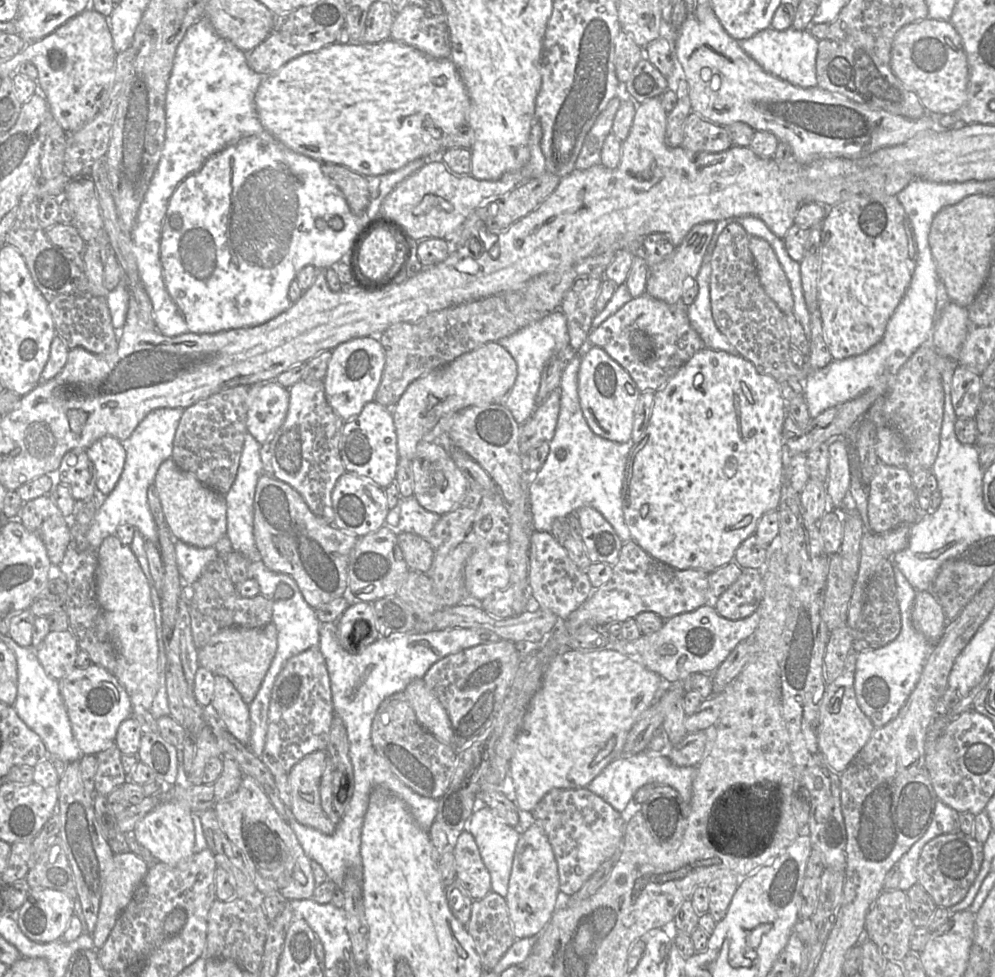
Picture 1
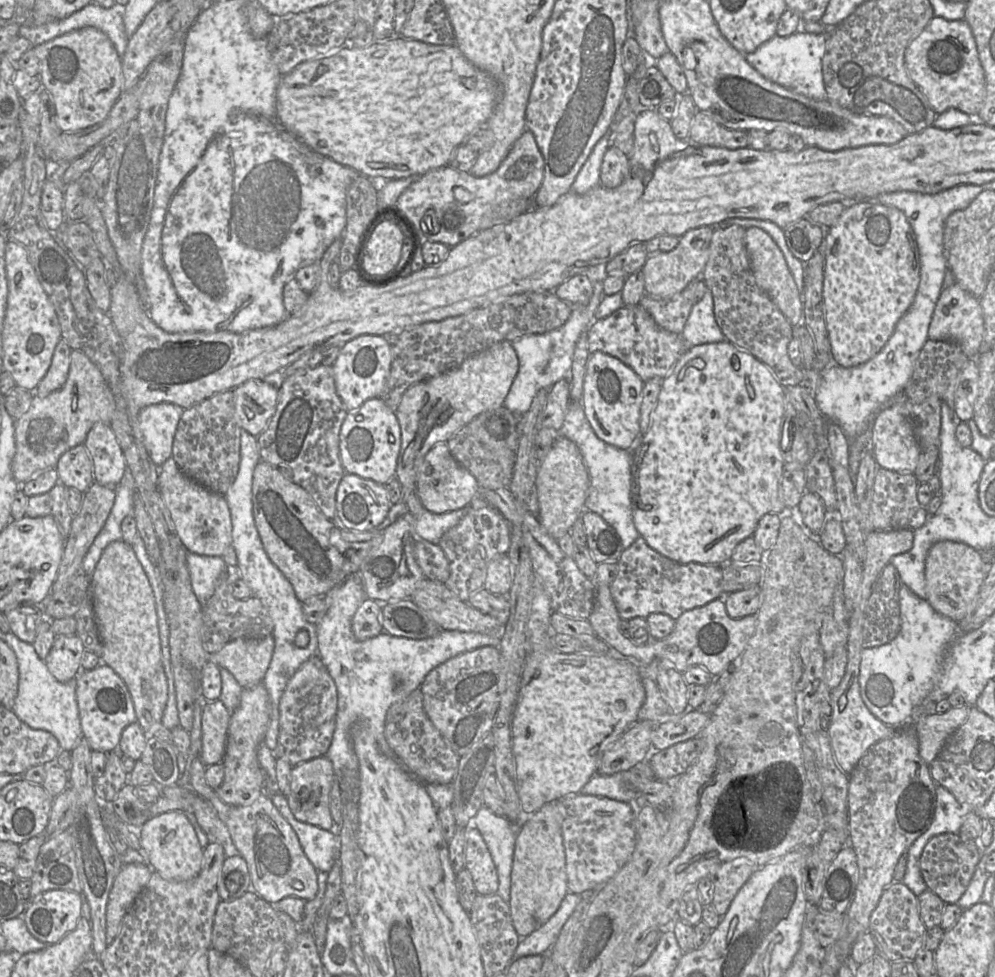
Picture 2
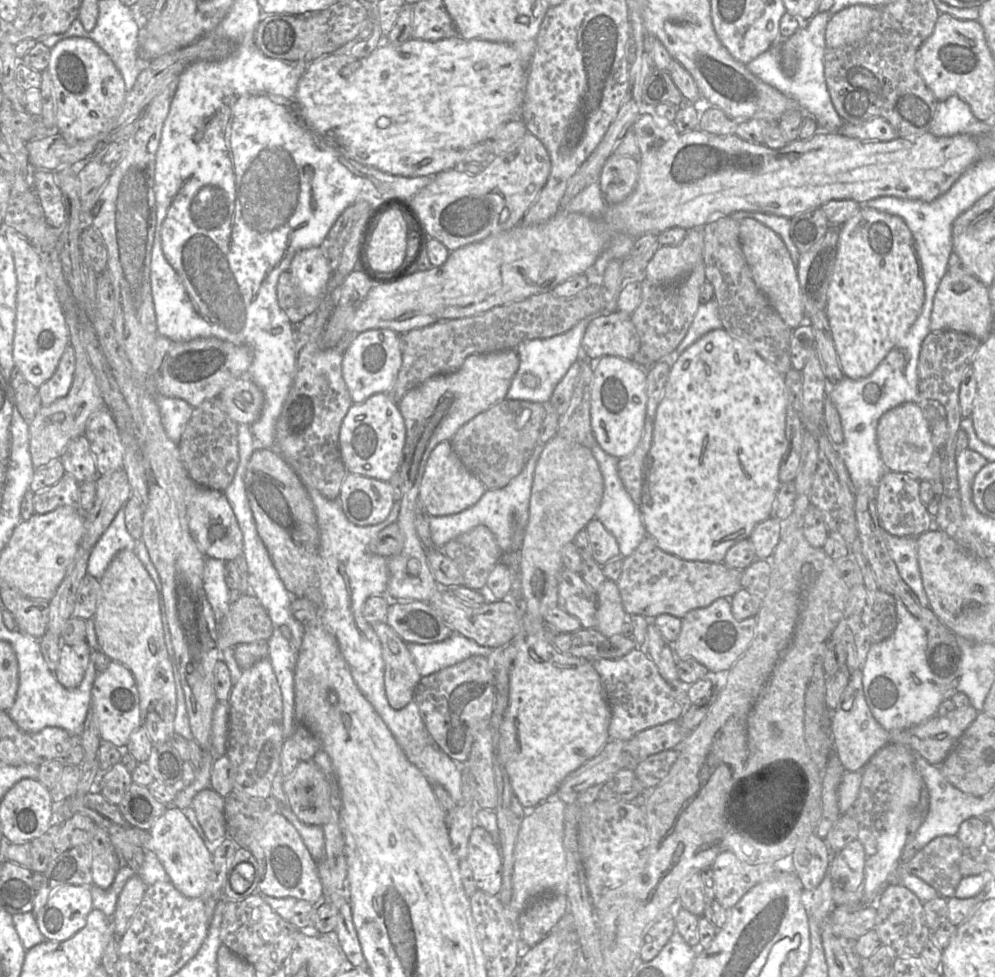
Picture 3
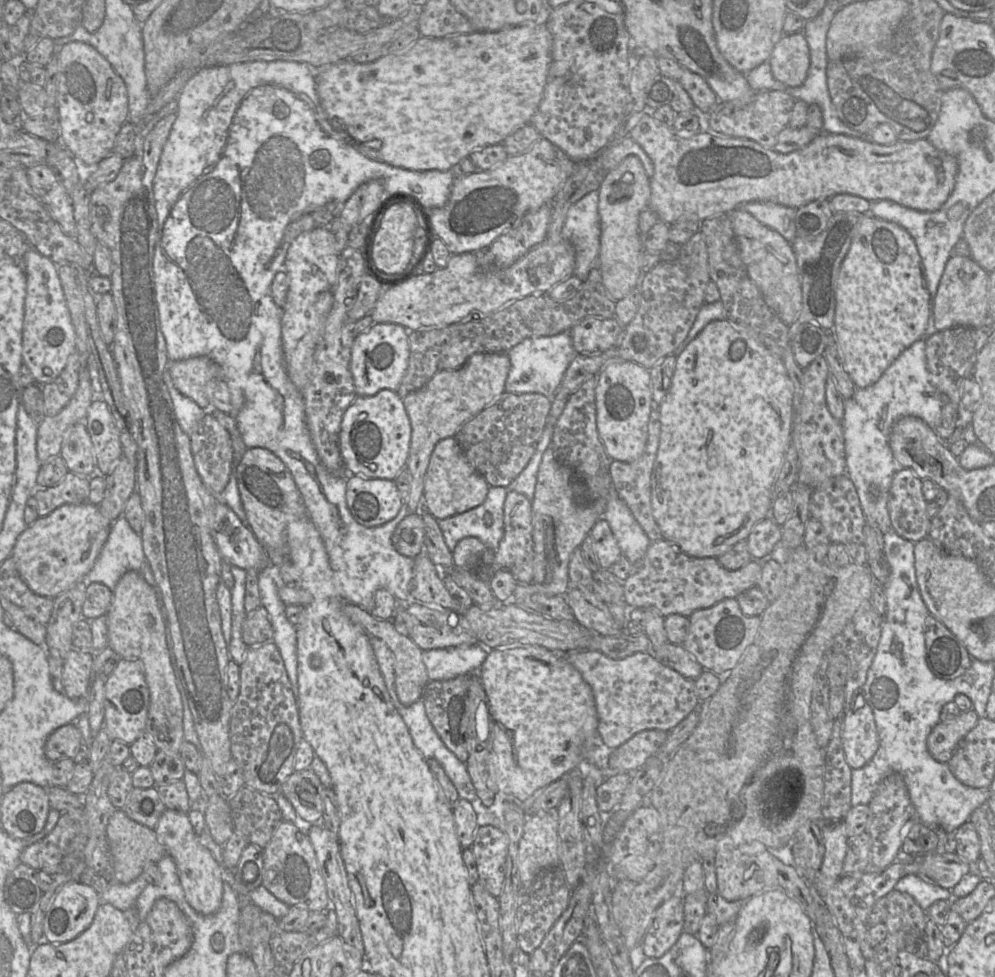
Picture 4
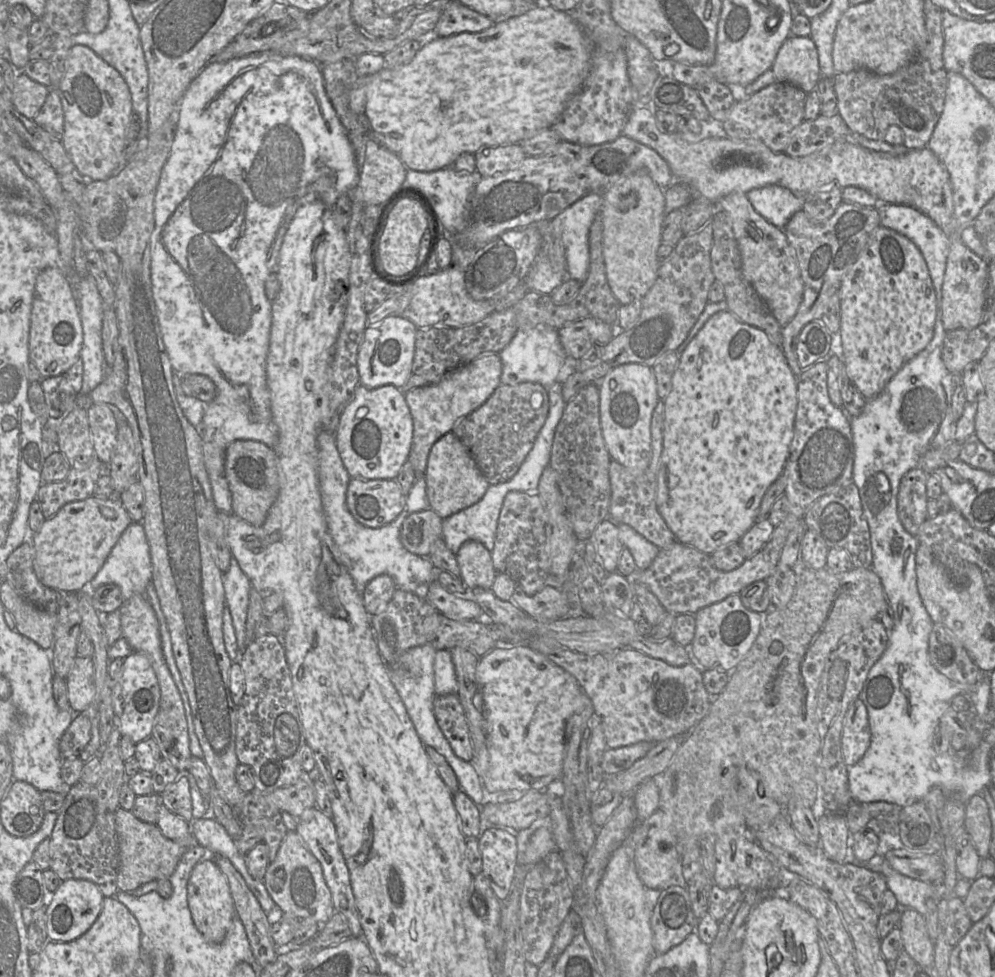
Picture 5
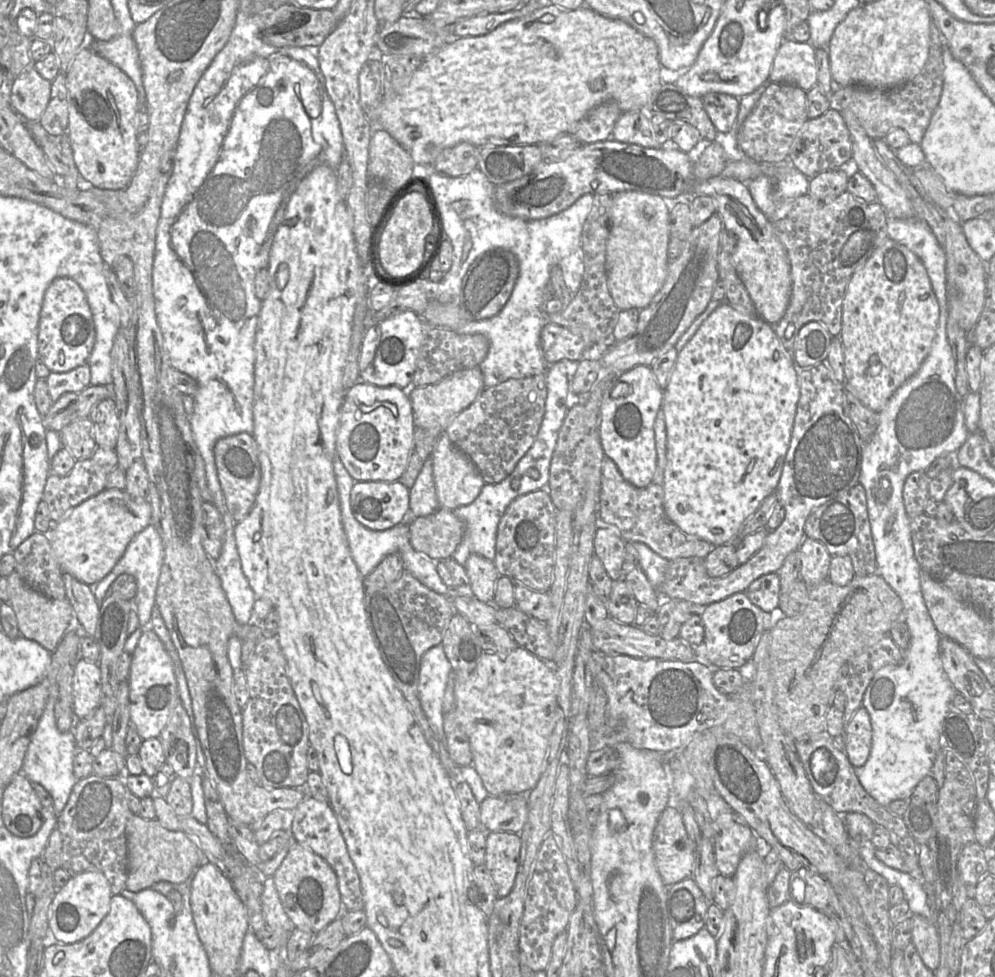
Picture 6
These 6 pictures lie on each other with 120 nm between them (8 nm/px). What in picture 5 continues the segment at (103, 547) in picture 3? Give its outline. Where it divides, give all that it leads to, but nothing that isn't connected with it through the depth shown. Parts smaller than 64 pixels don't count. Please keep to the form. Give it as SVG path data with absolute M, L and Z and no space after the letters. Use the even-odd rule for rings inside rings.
M132 522L122 533L105 563L84 591L94 591L102 585L116 584L121 589L125 601L134 594L145 594L147 585L151 581L152 562L144 527L142 523Z

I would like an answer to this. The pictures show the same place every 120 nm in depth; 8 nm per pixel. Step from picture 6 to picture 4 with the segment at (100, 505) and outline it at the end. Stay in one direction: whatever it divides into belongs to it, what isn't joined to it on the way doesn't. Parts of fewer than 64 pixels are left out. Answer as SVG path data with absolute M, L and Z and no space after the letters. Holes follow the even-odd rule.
M88 501L64 504L27 526L17 539L11 557L32 592L54 599L82 581L92 569L108 538L112 523L100 513L98 505Z

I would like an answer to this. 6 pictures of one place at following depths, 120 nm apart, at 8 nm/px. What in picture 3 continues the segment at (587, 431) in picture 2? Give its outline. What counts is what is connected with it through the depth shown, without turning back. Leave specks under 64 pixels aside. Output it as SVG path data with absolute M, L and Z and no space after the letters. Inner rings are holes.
M596 444L591 452L596 459L604 479L604 492L596 518L616 538L621 557L630 556L639 546L641 541L648 535L644 526L639 507L633 502L631 496L625 489L619 474L619 459L607 454L599 444Z

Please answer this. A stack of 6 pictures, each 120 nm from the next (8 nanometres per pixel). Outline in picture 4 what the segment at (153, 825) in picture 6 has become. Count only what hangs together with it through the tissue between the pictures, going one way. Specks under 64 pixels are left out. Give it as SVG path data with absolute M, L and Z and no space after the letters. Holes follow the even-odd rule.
M116 809L110 817L106 836L112 855L114 882L130 883L141 875L148 863L157 863L168 855L165 847L157 840L155 830L131 820L122 809Z

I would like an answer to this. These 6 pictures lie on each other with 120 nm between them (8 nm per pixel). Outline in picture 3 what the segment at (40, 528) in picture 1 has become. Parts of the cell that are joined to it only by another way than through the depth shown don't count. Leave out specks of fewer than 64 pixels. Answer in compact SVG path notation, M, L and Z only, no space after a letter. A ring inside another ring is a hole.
M65 472L58 483L34 494L35 514L46 514L60 506L80 508L79 484Z

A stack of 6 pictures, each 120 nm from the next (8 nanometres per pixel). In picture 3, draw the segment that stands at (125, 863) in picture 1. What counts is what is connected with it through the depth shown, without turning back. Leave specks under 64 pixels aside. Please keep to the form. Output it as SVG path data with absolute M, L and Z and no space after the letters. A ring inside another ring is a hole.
M138 874L130 877L124 885L112 916L113 933L116 937L122 937L137 911L147 885Z

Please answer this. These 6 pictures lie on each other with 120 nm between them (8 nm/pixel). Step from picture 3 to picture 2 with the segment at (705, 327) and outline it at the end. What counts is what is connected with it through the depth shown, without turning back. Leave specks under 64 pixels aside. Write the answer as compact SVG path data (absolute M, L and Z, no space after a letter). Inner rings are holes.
M708 287L703 298L692 307L681 335L687 349L727 341L717 324L713 296Z

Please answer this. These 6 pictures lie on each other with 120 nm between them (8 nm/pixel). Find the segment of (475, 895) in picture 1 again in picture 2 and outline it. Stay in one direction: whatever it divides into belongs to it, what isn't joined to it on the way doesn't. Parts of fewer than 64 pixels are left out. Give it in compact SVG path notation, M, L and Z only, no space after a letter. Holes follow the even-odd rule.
M474 826L465 827L465 868L471 874L478 895L493 895L499 881L487 845Z

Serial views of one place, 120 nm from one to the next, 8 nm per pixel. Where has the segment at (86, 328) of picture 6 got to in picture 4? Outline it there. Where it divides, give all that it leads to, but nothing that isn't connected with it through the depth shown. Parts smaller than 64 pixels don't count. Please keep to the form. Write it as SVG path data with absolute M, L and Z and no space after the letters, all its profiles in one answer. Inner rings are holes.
M29 248L24 255L26 273L26 295L24 298L24 317L22 324L22 361L31 372L37 385L54 381L67 364L68 357L76 351L76 334L71 321L57 265L41 255L36 249Z

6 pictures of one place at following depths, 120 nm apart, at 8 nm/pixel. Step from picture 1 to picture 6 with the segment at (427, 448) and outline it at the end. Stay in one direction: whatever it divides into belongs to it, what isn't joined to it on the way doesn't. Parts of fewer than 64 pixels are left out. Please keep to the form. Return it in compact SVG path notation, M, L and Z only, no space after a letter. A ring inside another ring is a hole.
M445 433L438 437L431 457L433 460L434 483L440 508L453 511L462 505L472 503L478 497L486 483L471 460L450 441Z

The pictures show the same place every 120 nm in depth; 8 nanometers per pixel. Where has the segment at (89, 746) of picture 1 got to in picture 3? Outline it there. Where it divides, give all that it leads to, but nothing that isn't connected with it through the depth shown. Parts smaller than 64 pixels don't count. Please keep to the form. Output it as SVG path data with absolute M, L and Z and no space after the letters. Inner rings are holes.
M111 661L105 671L97 673L91 689L91 709L98 718L101 741L124 749L130 734L141 726L139 693L134 676L126 666Z

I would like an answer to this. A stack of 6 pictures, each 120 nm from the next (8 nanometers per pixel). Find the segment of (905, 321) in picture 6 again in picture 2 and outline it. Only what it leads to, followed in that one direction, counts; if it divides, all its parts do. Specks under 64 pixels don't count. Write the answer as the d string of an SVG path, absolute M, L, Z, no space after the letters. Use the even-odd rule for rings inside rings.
M857 201L846 205L837 222L827 231L818 251L824 256L823 297L833 364L851 368L869 361L882 350L892 335L896 324L912 305L920 282L920 255L912 227L902 211L892 206L868 201Z

